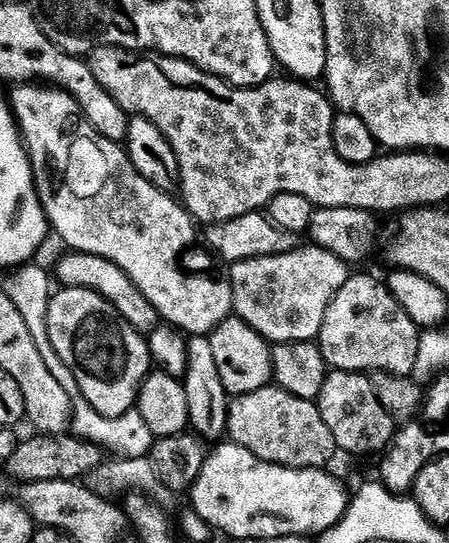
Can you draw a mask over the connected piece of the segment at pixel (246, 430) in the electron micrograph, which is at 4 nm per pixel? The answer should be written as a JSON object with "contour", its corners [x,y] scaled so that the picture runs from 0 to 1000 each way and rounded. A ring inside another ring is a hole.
{"contour":[[[615,705],[559,720],[512,744],[506,805],[517,818],[550,823],[550,831],[595,853],[650,864],[724,864],[731,849],[755,834],[706,755],[706,740],[666,735],[666,727],[630,720]]]}

